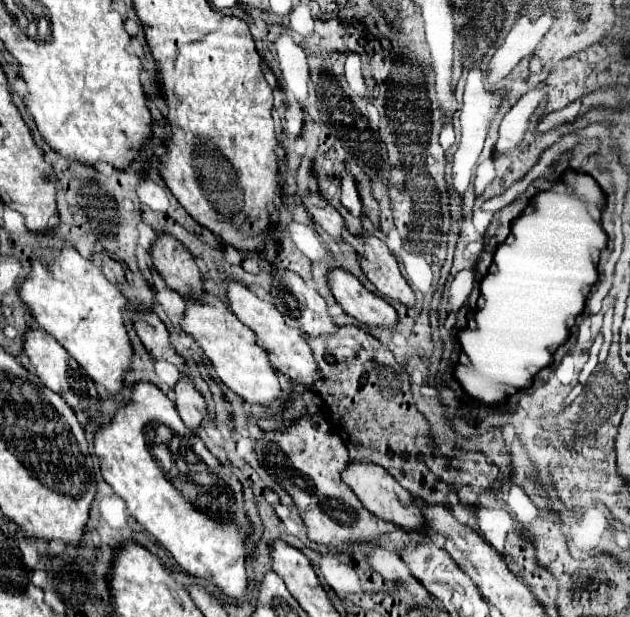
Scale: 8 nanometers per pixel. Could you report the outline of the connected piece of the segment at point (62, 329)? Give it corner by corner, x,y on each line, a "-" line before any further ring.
63,244
55,260
31,260
31,272
19,284
17,294
35,322
57,338
91,380
109,392
121,390
123,374
129,370
133,356
123,324
129,302
93,262
85,260
71,244

